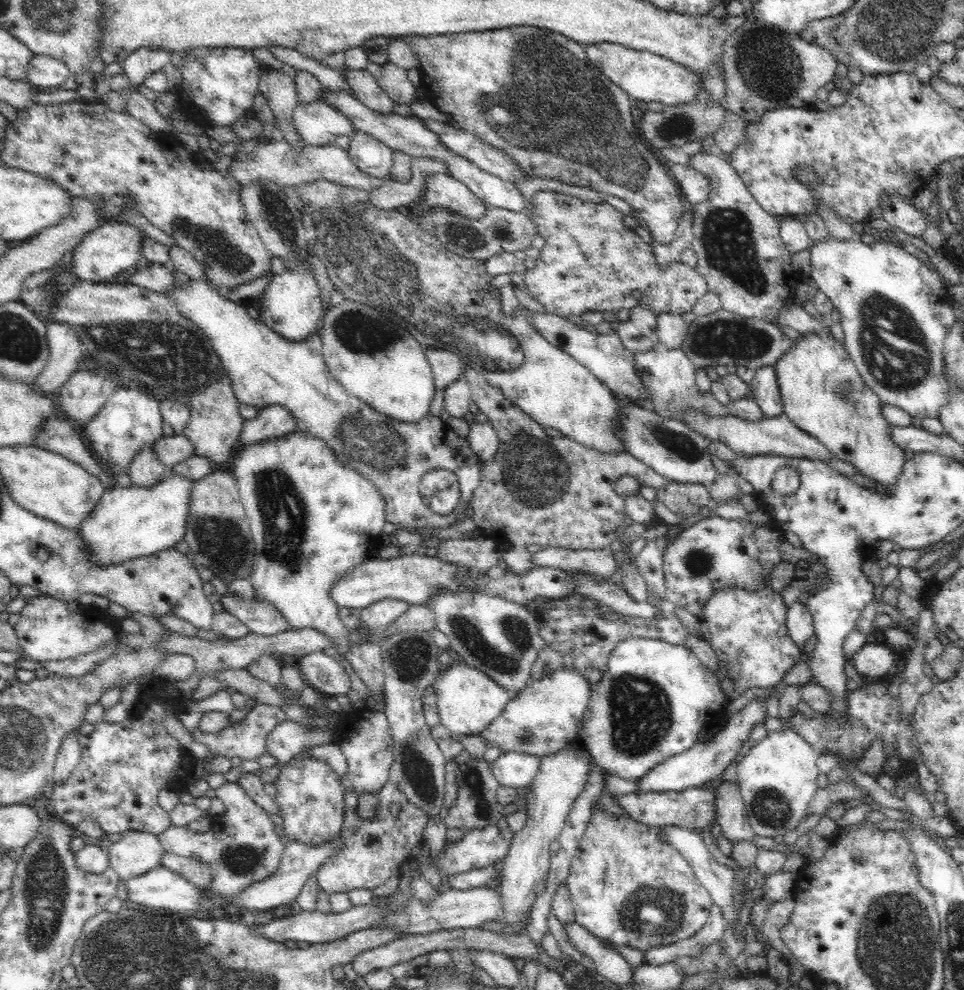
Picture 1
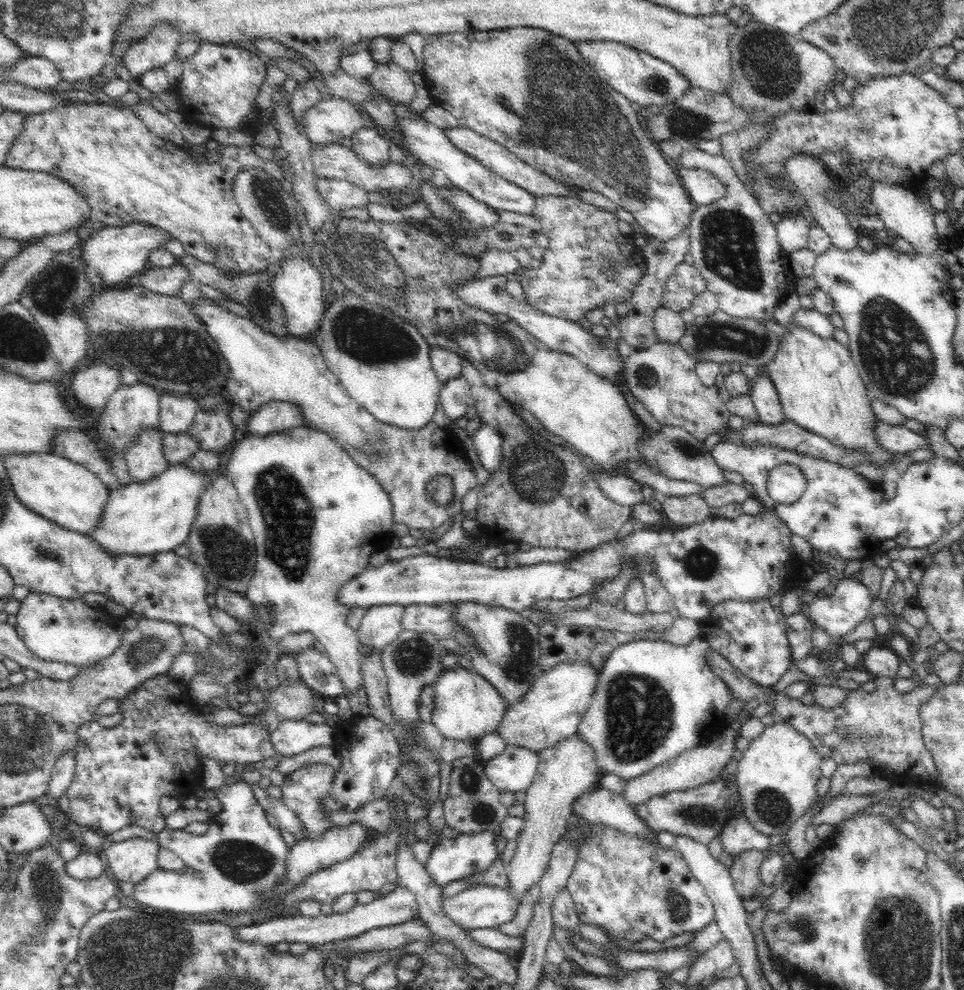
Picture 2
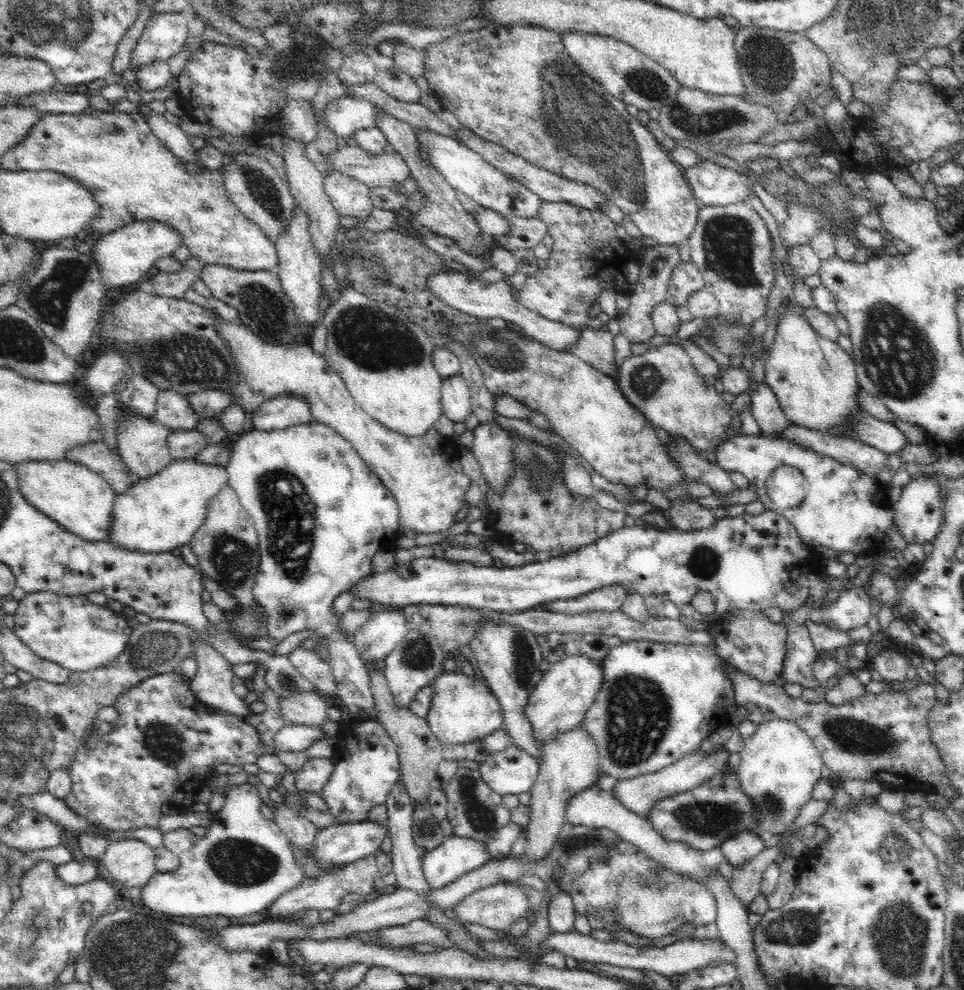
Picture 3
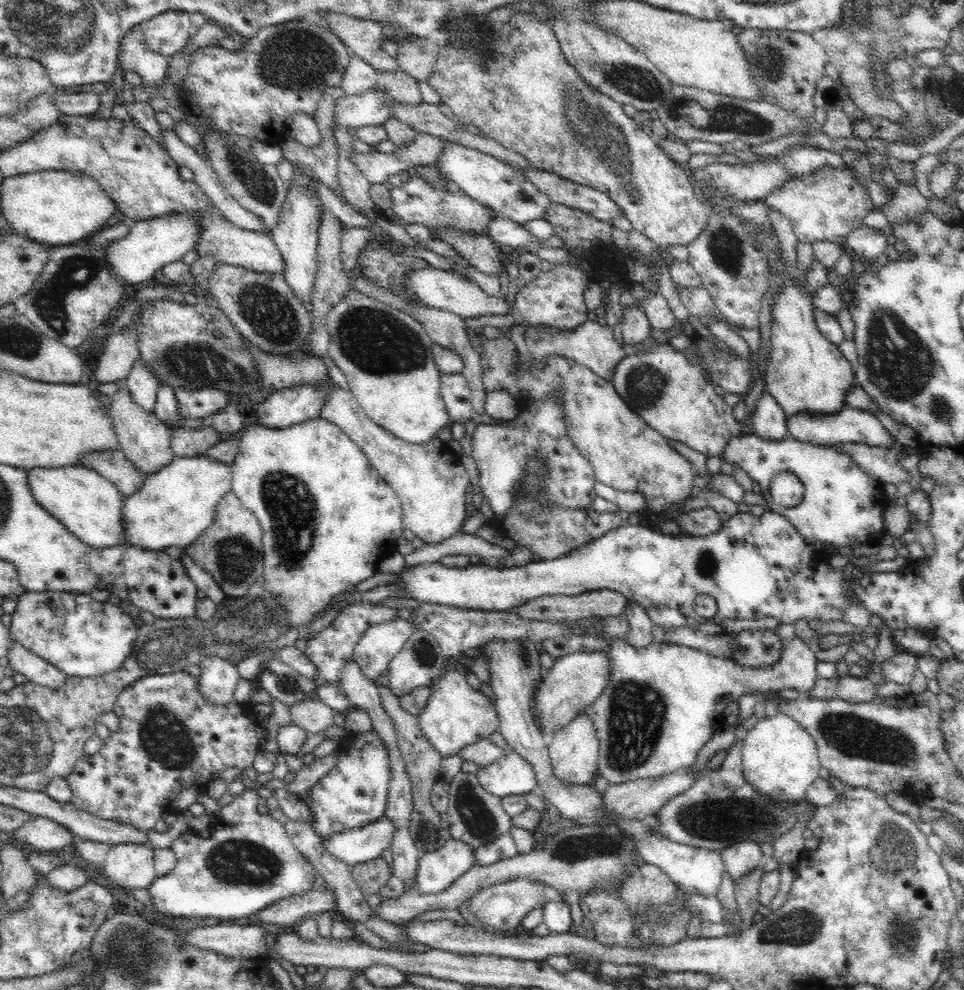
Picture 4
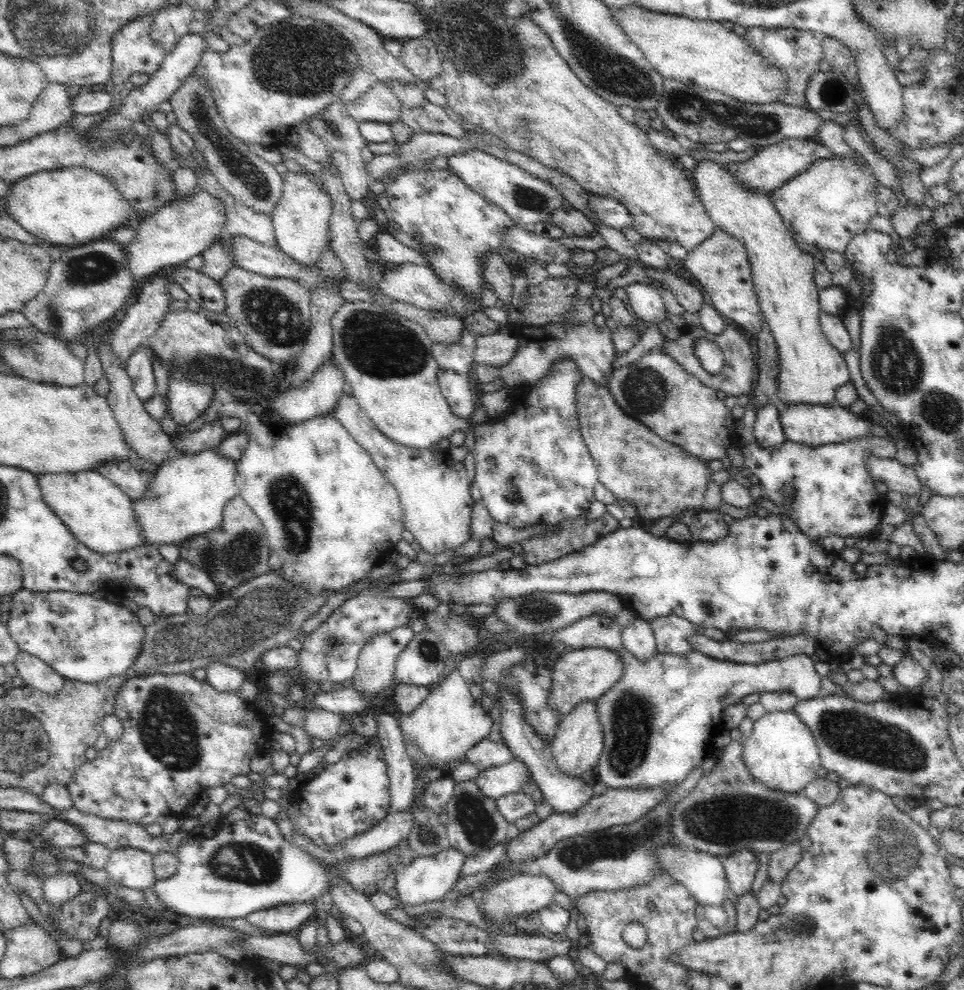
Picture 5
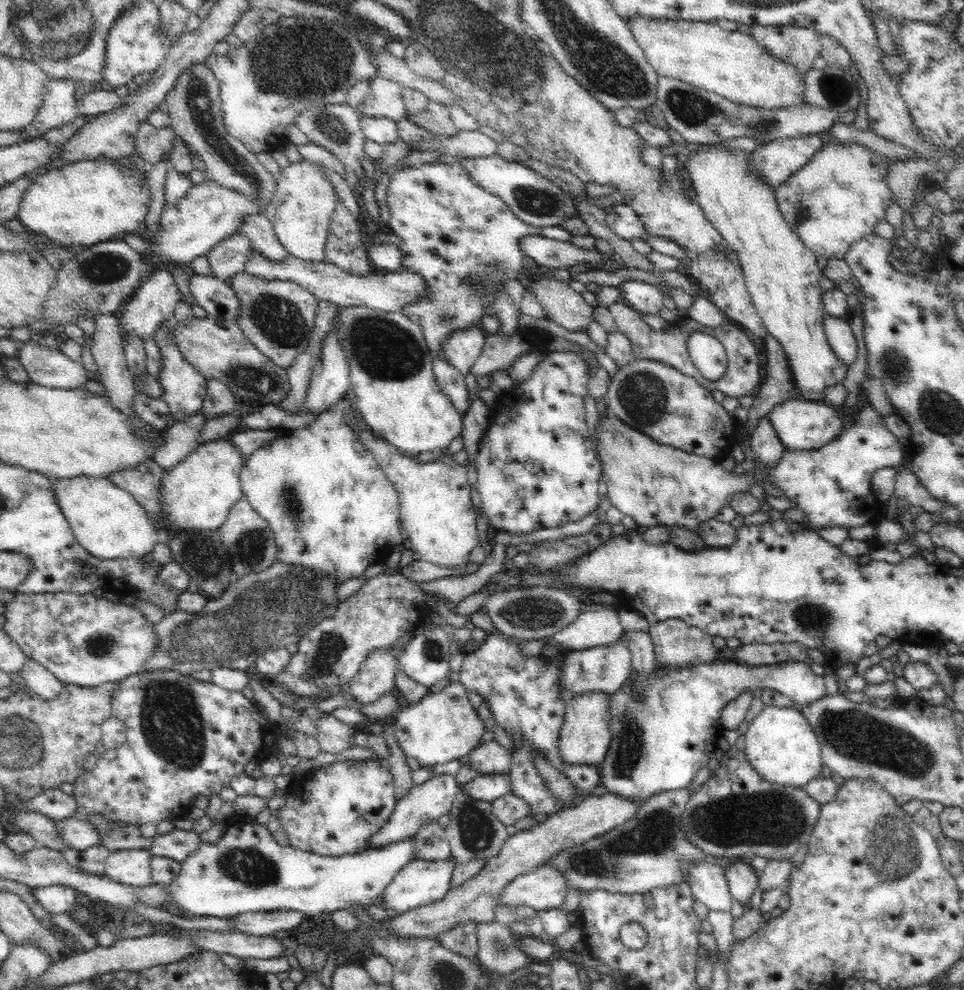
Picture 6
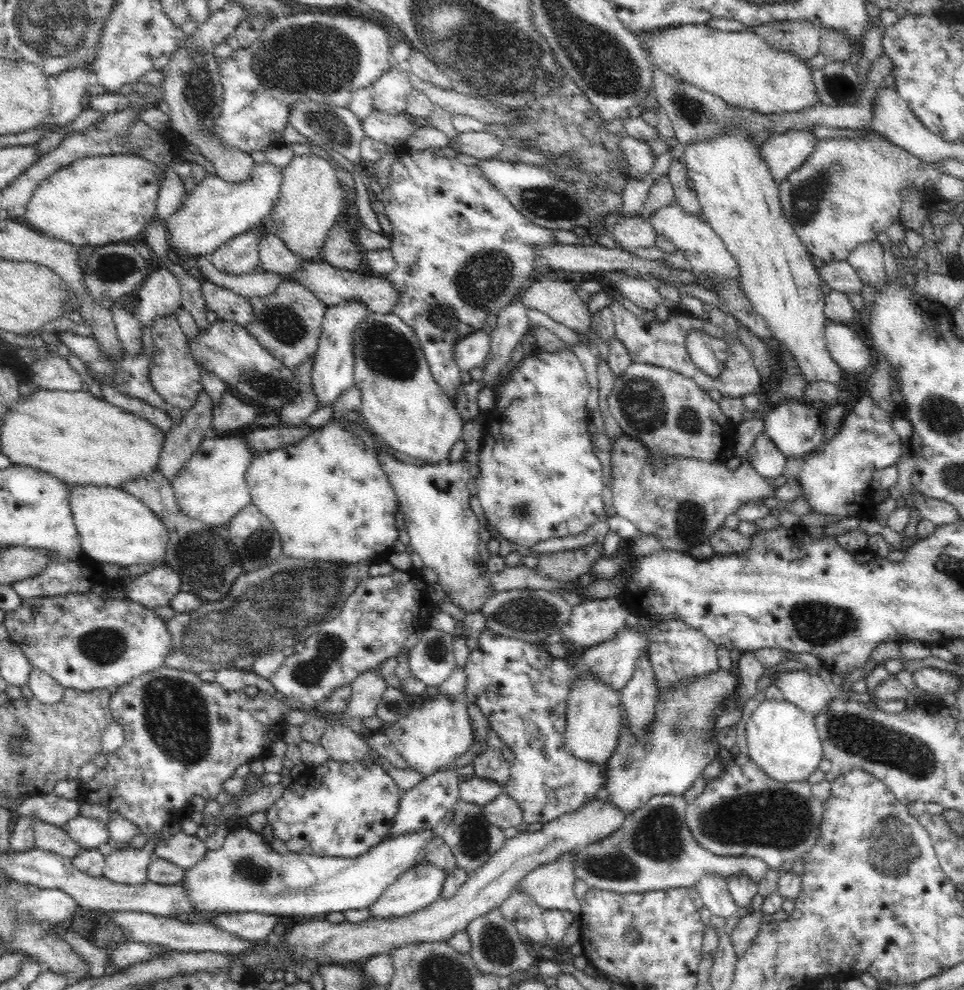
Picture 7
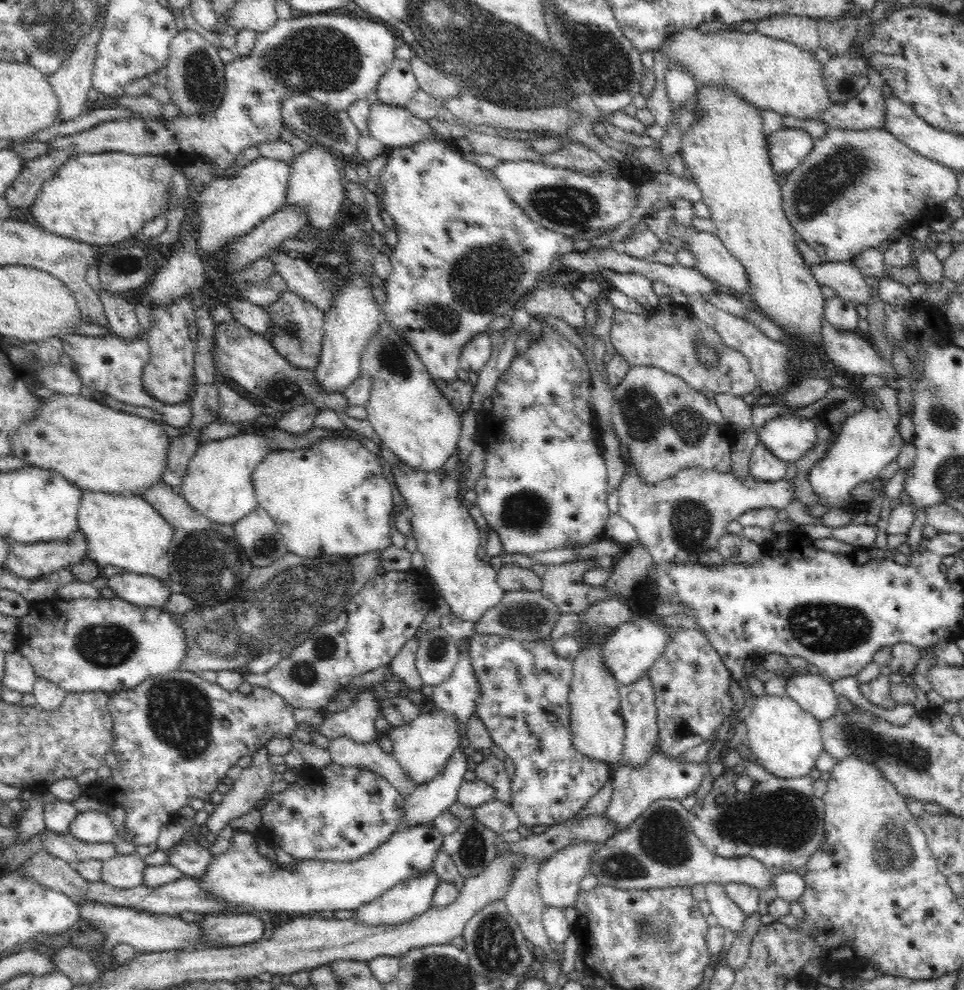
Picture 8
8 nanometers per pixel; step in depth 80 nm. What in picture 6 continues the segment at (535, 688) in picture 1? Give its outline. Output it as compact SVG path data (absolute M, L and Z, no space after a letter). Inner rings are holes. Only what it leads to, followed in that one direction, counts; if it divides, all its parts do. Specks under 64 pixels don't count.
M625 633L612 645L599 645L593 648L573 650L564 656L562 666L562 697L568 702L582 692L604 692L612 694L624 688L632 678L632 652L628 648Z

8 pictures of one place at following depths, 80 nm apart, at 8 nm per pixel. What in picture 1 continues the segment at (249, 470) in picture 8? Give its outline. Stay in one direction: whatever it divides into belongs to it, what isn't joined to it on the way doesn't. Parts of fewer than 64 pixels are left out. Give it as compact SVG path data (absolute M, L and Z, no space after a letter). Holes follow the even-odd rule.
M173 469L152 486L121 487L116 484L104 491L96 508L82 521L77 533L85 540L91 557L108 566L124 560L150 556L172 548L185 537L192 485L196 480L176 474Z

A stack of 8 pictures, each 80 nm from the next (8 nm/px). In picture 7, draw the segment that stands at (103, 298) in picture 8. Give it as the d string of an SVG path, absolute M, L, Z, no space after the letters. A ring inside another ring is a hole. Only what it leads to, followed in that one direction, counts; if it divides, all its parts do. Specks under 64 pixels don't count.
M122 302L112 304L108 308L111 313L114 329L118 339L123 344L123 349L130 355L136 356L142 352L142 326L141 323L134 317L134 313L129 312Z

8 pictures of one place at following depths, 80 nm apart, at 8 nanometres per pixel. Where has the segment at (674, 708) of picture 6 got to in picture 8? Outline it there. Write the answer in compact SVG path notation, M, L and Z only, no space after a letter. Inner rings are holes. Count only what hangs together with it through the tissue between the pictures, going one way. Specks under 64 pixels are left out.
M804 671L802 674L792 676L788 680L788 684L786 684L786 689L786 695L792 698L792 701L795 701L802 710L812 714L814 719L820 724L826 722L826 720L832 720L836 716L836 712L838 712L840 697L834 693L831 684L828 684L826 680L822 680L821 676L814 676L814 674ZM658 747L655 748L648 762L641 769L628 767L622 760L619 767L611 769L611 780L609 782L612 783L612 800L610 800L603 816L614 827L614 833L623 831L633 825L635 820L639 819L643 812L651 807L656 800L668 798L681 802L689 795L695 794L707 772L708 764L706 760L699 764L692 764L680 761L680 757L666 759L666 756L662 755L662 751Z

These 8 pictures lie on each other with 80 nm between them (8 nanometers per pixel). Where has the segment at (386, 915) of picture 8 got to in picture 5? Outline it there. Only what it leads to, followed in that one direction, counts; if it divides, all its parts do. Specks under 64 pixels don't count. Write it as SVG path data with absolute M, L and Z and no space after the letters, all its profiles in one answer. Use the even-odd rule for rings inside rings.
M450 847L447 851L434 856L419 856L410 860L410 864L400 865L396 870L394 889L395 899L403 906L415 906L432 900L442 900L447 892L455 886L460 874L460 868L464 864L464 854Z

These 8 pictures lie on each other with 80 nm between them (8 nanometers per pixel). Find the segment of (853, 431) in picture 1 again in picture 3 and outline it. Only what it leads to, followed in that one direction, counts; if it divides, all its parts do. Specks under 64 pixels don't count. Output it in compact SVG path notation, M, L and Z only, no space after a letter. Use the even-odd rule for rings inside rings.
M790 301L780 314L777 321L774 342L767 352L765 360L764 382L778 399L784 414L788 417L790 424L798 427L806 427L812 430L822 431L829 435L840 436L840 426L850 418L852 412L861 410L856 401L856 394L861 386L857 382L855 373L855 362L846 351L841 349L836 341L821 337L804 317L804 308L796 301Z

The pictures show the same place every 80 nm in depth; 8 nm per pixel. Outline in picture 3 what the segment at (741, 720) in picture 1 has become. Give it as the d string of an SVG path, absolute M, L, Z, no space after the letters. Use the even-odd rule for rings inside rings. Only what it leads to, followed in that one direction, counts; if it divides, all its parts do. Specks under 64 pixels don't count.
M698 750L693 755L685 756L677 763L664 767L663 769L651 772L650 774L640 775L626 780L617 782L616 787L610 791L613 792L615 798L630 812L636 813L638 816L647 817L652 807L660 803L660 800L666 800L668 796L687 792L700 784L703 784L709 778L712 778L717 772L722 770L724 764L728 762L731 754L726 751L712 751L711 754L704 755Z

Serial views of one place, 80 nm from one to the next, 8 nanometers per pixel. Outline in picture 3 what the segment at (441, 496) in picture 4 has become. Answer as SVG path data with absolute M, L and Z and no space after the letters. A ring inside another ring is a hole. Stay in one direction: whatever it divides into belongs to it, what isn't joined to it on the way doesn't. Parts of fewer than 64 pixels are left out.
M220 317L221 323L215 328L223 342L232 353L234 362L241 370L241 381L235 384L230 393L232 402L239 404L247 412L258 408L268 398L278 394L297 394L303 396L311 406L314 422L327 424L354 447L359 457L378 475L382 484L393 492L399 508L399 526L402 530L410 529L415 534L439 533L448 530L454 517L464 506L466 491L470 479L460 465L460 446L456 446L451 437L442 436L432 427L424 436L406 437L398 432L388 430L384 425L366 414L351 395L344 379L326 362L326 359L316 353L306 342L299 341L286 346L266 342L254 335L240 321L228 322Z

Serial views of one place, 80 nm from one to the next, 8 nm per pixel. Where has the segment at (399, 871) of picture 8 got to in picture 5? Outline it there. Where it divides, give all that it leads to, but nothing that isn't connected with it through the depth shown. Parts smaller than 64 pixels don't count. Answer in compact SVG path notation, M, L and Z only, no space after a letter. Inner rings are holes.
M243 804L222 816L217 822L216 830L214 836L208 838L201 835L194 836L193 839L180 845L177 854L179 857L177 871L165 879L155 881L152 886L156 896L171 912L192 916L193 921L206 918L242 918L257 910L300 903L310 903L315 910L318 898L326 892L330 894L331 880L334 877L342 877L350 887L365 894L370 887L374 890L380 889L389 874L399 866L399 845L386 852L372 854L368 858L350 858L342 855L336 864L326 864L321 858L312 856L302 847L286 841L273 819L261 814L250 814Z

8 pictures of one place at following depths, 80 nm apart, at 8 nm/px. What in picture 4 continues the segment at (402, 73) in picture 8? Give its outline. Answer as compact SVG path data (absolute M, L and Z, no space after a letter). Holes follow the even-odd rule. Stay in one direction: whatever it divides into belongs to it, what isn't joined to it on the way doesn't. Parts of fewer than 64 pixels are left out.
M377 86L357 95L343 95L334 105L335 122L351 127L383 125L393 116L395 101Z

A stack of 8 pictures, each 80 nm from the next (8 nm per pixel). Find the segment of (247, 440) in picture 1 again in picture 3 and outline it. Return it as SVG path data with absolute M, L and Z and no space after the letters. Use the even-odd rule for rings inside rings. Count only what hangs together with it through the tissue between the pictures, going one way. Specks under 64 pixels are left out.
M297 394L272 396L252 411L252 424L256 430L284 429L296 424L308 424L312 420L309 402Z

